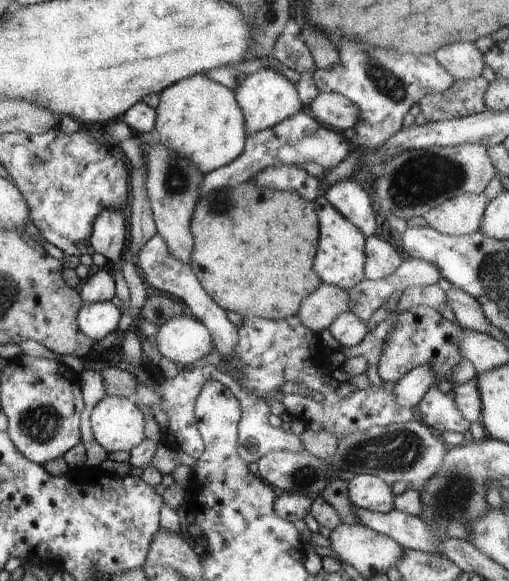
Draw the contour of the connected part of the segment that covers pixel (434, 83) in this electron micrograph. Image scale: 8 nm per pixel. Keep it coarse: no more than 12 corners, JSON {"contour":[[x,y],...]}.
{"contour":[[343,40],[311,75],[359,105],[353,146],[374,149],[425,95],[457,80],[432,55]]}

